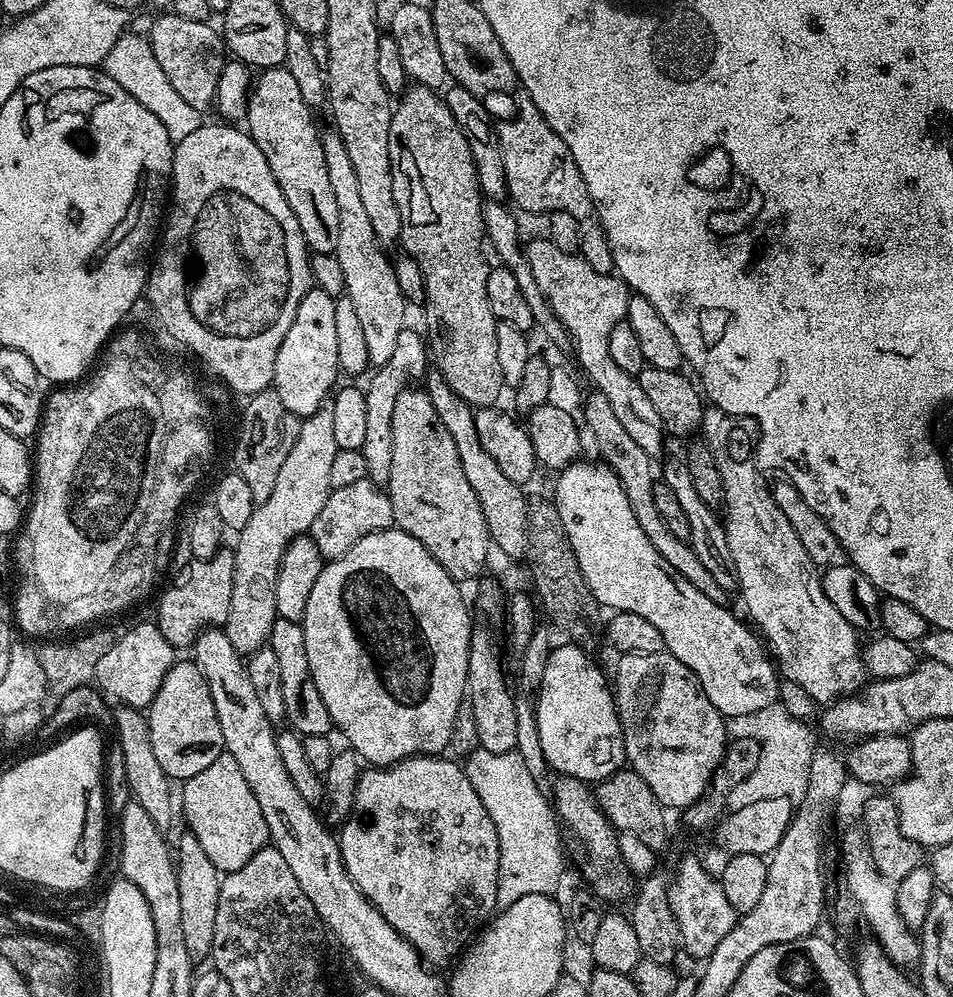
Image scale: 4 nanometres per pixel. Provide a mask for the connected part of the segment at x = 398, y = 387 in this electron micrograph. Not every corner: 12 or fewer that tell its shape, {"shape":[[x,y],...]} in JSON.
{"shape":[[406,326],[390,362],[363,389],[368,479],[387,485],[394,402],[430,368],[425,337]]}

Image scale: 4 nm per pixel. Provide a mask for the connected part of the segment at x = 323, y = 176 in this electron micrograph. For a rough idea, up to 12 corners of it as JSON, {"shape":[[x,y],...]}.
{"shape":[[286,67],[255,77],[246,131],[313,253],[335,253],[321,129]]}

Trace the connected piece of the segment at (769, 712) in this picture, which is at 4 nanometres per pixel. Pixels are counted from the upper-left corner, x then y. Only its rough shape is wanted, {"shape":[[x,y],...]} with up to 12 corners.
{"shape":[[778,702],[725,719],[731,741],[760,748],[728,812],[804,799],[816,753],[807,721]]}

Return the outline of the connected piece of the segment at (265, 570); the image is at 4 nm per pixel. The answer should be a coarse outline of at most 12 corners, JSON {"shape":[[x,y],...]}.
{"shape":[[334,410],[300,421],[266,502],[234,545],[222,625],[265,647],[286,546],[311,533],[334,467]]}

